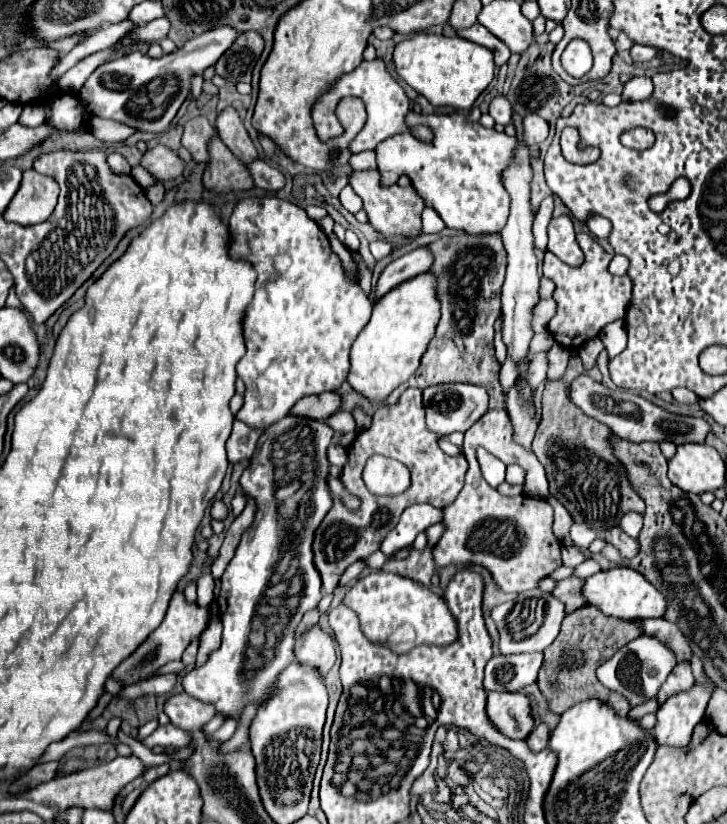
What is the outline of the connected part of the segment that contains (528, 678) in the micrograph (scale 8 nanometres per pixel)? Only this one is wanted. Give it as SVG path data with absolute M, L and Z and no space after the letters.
M514 654L492 656L486 664L484 690L486 692L520 692L536 682L542 666L542 654Z

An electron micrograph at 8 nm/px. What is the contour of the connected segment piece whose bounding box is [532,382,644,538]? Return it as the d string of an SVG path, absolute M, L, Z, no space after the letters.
M562 382L546 384L544 394L542 394L542 420L538 424L538 430L536 430L536 436L532 442L532 450L534 450L536 458L542 462L542 466L546 468L546 476L550 482L550 494L556 496L564 504L564 508L570 512L574 522L588 524L592 530L598 532L600 538L604 536L606 530L610 530L610 526L618 526L624 514L628 514L628 512L644 514L642 498L638 494L634 494L634 490L630 488L630 482L626 478L624 466L612 456L610 440L606 438L608 434L610 434L610 428L606 424L582 414L582 410L578 410L574 404L570 404Z

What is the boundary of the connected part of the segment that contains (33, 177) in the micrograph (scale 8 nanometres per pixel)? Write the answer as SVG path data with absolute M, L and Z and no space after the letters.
M26 170L18 194L14 194L10 206L2 216L6 222L16 224L38 224L42 220L48 220L56 206L58 192L60 190L54 178L44 176L36 170Z

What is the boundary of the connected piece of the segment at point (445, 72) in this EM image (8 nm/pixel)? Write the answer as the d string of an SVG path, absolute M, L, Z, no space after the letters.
M416 34L410 40L402 40L394 50L396 74L436 108L452 106L456 110L470 110L474 100L492 82L494 66L494 56L488 48L458 36Z

